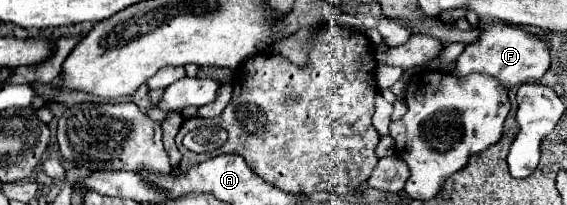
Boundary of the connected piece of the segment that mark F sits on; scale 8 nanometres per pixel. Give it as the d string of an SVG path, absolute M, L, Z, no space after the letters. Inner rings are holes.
M480 17L478 29L480 29L478 39L466 45L464 53L456 61L454 71L458 75L468 75L472 71L488 73L500 79L500 83L504 83L504 87L510 89L524 81L540 81L546 69L550 67L550 47L538 35L492 17Z

